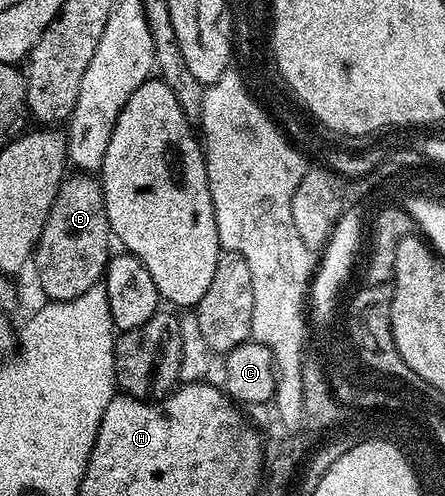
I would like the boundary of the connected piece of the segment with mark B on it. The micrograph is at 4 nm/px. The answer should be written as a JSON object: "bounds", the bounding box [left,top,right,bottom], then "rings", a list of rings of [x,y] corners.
{"bounds":[33,172,113,302],"rings":[[[91,172],[68,173],[59,185],[53,208],[49,208],[45,228],[41,228],[39,243],[35,246],[33,255],[33,270],[35,266],[36,272],[39,273],[39,286],[44,294],[42,297],[52,302],[77,300],[77,296],[89,292],[89,288],[100,285],[107,273],[111,246],[113,247],[113,235],[109,216],[105,212],[102,181]]]}

